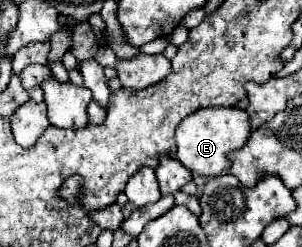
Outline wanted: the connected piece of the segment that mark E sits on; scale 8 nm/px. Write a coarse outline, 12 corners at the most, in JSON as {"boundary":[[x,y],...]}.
{"boundary":[[199,109],[175,131],[177,159],[217,177],[251,135],[247,111]]}

